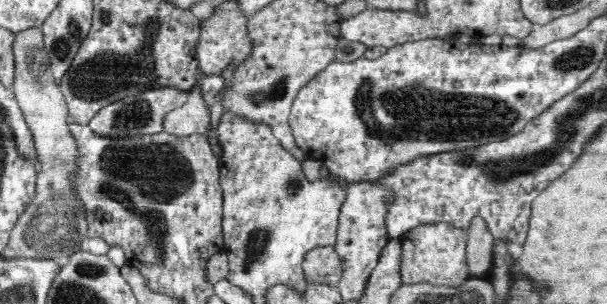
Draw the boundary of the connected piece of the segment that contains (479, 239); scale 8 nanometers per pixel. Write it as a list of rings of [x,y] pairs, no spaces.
[[[480,216],[472,219],[467,230],[466,263],[472,278],[483,277],[493,264],[493,233]]]

